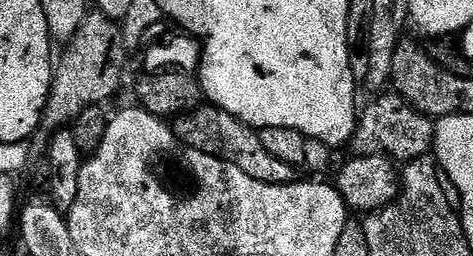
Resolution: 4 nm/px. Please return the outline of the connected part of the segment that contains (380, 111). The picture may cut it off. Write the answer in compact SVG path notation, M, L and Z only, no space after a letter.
M397 93L382 95L366 108L361 108L356 119L352 147L358 155L384 155L391 161L421 159L431 154L434 146L435 120L422 115L411 103Z

